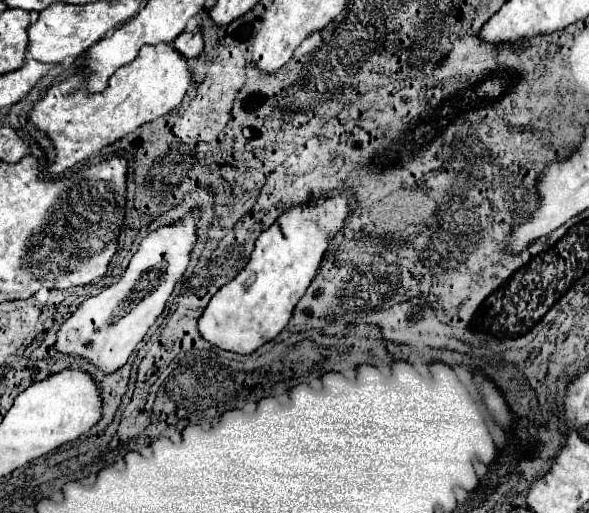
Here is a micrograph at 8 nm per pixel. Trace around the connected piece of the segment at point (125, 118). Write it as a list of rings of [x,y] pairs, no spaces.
[[[159,44],[143,46],[133,62],[115,70],[109,78],[109,88],[101,94],[91,96],[85,90],[73,92],[75,84],[81,80],[81,76],[69,76],[67,80],[51,86],[29,112],[33,126],[51,140],[51,146],[57,152],[49,166],[49,172],[53,174],[73,168],[77,162],[91,158],[101,148],[121,140],[139,126],[177,108],[191,86],[191,72],[187,60],[183,60],[173,46]]]

